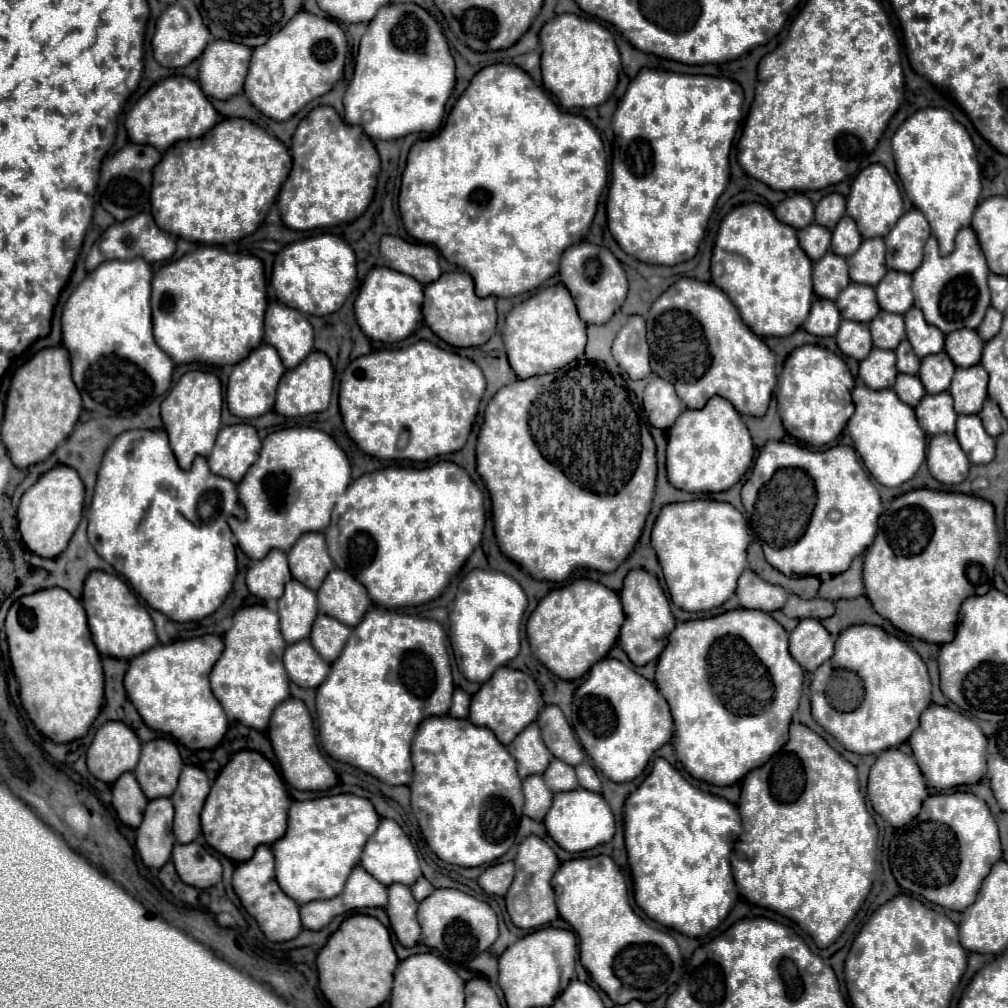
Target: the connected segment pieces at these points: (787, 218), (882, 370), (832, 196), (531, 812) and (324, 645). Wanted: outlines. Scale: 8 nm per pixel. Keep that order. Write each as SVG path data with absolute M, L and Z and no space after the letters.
M795 193L775 207L775 215L781 219L781 223L789 223L793 229L801 229L813 223L813 203L805 195Z
M873 347L873 351L859 365L861 381L867 387L873 387L875 391L881 391L881 387L893 387L895 377L897 377L895 361L897 359L893 351Z
M829 193L815 205L815 223L821 223L831 231L841 215L845 215L845 199L839 193Z
M531 775L529 779L523 781L523 795L525 795L523 815L535 821L543 821L545 813L553 803L553 793L545 787L545 781L539 775Z
M317 615L309 641L327 663L333 663L333 659L341 655L349 635L351 635L351 627L339 623L337 619L329 615Z

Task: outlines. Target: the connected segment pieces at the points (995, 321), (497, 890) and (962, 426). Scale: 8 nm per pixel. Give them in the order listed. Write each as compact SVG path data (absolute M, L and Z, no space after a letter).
M989 307L989 311L985 313L983 323L977 327L977 333L981 335L983 341L993 339L993 335L997 335L997 331L1001 329L1001 321L1003 321L1003 313L997 311L995 307Z
M511 861L507 863L499 863L489 867L481 877L479 877L479 887L489 893L489 895L505 895L507 889L513 883L513 875L515 875L515 865Z
M959 415L955 435L971 463L983 465L995 457L995 439L983 429L979 415Z

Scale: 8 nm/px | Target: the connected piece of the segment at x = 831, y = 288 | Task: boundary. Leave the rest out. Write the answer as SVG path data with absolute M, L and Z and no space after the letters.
M827 253L813 265L813 289L817 297L835 301L837 295L849 285L849 267L845 257Z

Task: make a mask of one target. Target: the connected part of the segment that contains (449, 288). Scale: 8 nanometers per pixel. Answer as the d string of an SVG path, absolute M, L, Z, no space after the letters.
M465 271L443 273L441 279L425 287L423 317L429 329L451 347L477 347L487 343L489 337L495 333L497 325L495 297L479 299L473 291L473 279Z

